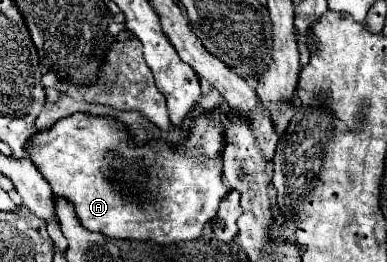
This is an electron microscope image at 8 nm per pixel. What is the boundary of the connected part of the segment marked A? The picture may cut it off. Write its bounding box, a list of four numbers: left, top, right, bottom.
[29,110,227,244]

